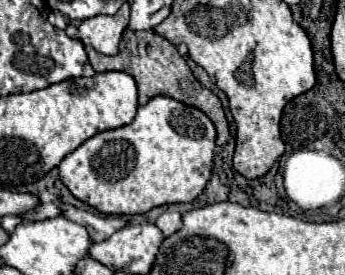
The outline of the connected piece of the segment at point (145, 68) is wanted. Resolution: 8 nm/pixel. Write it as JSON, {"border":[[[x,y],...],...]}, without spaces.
{"border":[[[139,31],[135,33],[135,41],[133,45],[137,45],[137,51],[129,51],[129,43],[127,43],[127,35],[121,37],[121,45],[119,45],[119,53],[113,57],[101,55],[91,47],[85,47],[87,55],[89,55],[89,63],[91,67],[101,73],[101,71],[123,71],[135,77],[137,87],[139,87],[139,105],[145,105],[149,99],[157,97],[157,95],[167,95],[173,97],[185,105],[197,107],[201,109],[215,125],[217,129],[217,145],[223,147],[229,141],[229,125],[221,107],[221,101],[217,99],[217,95],[213,95],[209,89],[205,89],[191,73],[187,61],[179,55],[177,47],[171,45],[169,41],[165,41],[161,35],[157,35],[155,31]]]}

